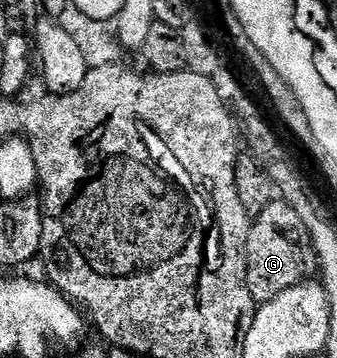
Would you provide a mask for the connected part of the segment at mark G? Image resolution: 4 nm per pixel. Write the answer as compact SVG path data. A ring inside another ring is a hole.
M276 199L264 211L260 211L254 218L246 244L246 282L248 291L252 291L252 299L255 303L271 301L276 295L288 291L292 287L303 284L307 279L315 276L313 266L306 267L306 253L308 257L308 241L305 236L293 237L284 230L274 230L274 221L282 229L298 229L300 222L296 211L291 205L281 199Z

